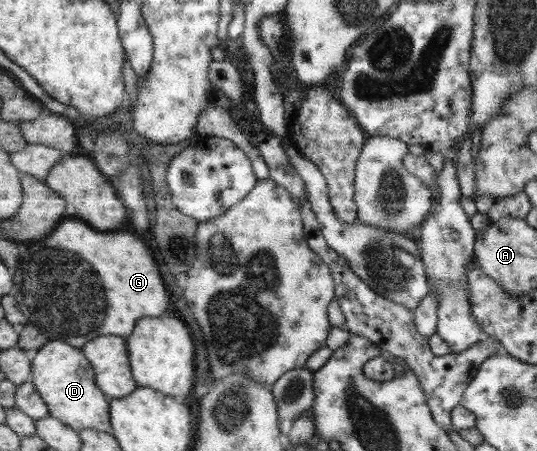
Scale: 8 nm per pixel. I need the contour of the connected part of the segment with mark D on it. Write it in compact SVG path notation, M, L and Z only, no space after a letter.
M49 341L31 360L31 377L39 396L49 410L48 415L75 430L96 429L112 433L109 417L109 398L99 390L95 370L80 348L63 341Z

